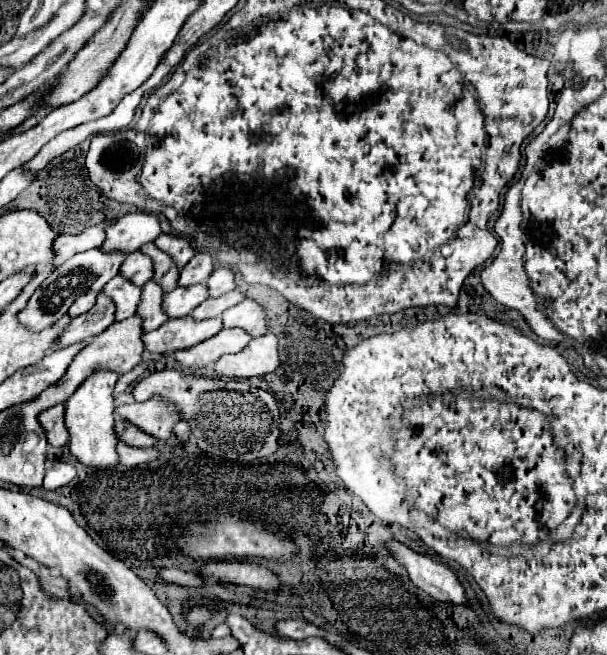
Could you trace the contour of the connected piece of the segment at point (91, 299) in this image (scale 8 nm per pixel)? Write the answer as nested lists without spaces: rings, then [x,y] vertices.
[[[87,292],[87,294],[79,296],[79,298],[71,304],[69,316],[71,316],[71,318],[77,318],[77,316],[89,312],[89,310],[95,306],[95,298],[97,298],[97,294],[93,294],[93,292]]]

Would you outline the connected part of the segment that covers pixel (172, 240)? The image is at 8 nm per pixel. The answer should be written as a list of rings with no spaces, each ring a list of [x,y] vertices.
[[[159,234],[159,238],[155,240],[155,244],[157,244],[159,248],[163,248],[163,252],[167,252],[167,254],[179,264],[179,268],[183,268],[183,266],[195,256],[195,248],[193,248],[191,242],[185,240],[183,236]]]

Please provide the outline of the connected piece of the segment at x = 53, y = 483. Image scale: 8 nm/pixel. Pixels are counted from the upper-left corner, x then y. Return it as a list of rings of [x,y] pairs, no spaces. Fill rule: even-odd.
[[[57,462],[57,464],[53,464],[53,466],[47,470],[43,488],[47,488],[47,490],[57,490],[57,488],[61,488],[61,486],[67,486],[73,478],[75,478],[75,466],[73,466],[73,464],[67,464],[67,462]]]

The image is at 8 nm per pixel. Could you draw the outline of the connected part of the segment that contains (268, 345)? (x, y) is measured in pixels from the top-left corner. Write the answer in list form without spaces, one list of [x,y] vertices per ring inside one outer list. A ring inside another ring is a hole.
[[[273,332],[253,338],[251,344],[239,352],[223,356],[215,362],[215,374],[223,378],[253,378],[275,372],[279,366],[279,340]]]

